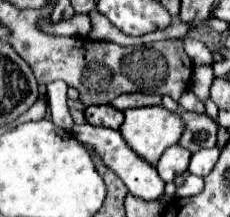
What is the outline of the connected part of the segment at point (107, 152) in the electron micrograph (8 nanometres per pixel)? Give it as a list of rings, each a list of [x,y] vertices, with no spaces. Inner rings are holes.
[[[86,123],[86,125],[74,125],[72,135],[74,135],[78,141],[82,141],[82,143],[92,145],[92,147],[100,153],[100,157],[104,159],[104,163],[124,181],[124,185],[128,187],[128,191],[130,191],[132,195],[136,195],[136,197],[140,197],[140,199],[144,199],[144,201],[154,201],[154,199],[158,199],[158,197],[164,193],[164,181],[160,179],[156,167],[150,165],[148,161],[144,161],[142,157],[138,157],[138,155],[130,149],[130,145],[124,141],[124,137],[120,135],[120,131],[108,129],[108,127],[94,127],[94,125],[88,125],[88,123]]]

